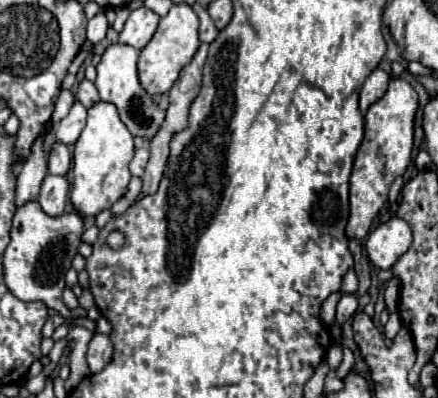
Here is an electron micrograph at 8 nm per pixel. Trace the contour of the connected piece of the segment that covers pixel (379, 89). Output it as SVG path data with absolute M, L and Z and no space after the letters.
M375 68L367 76L367 80L365 80L363 88L361 88L361 94L359 94L359 108L361 108L361 112L367 112L367 108L373 102L377 102L387 92L389 80L391 80L391 76L387 72L383 72L381 68Z

